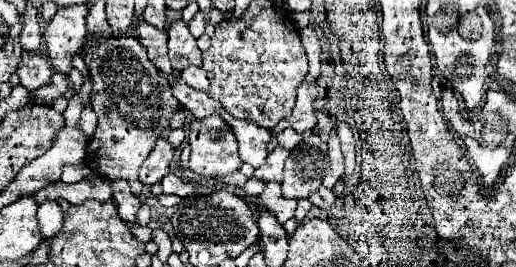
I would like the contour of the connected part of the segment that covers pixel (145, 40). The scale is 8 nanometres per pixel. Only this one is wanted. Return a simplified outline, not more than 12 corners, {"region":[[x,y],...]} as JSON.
{"region":[[138,23],[138,39],[148,59],[166,75],[178,75],[168,63],[166,35]]}

